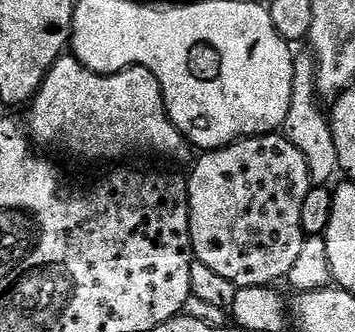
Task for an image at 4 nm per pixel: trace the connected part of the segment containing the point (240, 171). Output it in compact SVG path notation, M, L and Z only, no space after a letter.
M259 133L251 135L248 139L238 139L235 143L229 143L226 147L221 147L215 151L208 151L199 154L198 164L194 167L194 172L188 175L188 186L190 188L190 240L194 250L194 258L197 262L208 265L208 269L213 269L215 273L220 273L228 281L232 281L239 287L269 287L277 284L277 279L285 280L292 265L300 254L301 246L304 245L307 235L303 233L300 225L300 209L304 205L304 197L308 197L310 188L310 174L308 165L304 161L304 153L296 149L286 140L282 133Z

